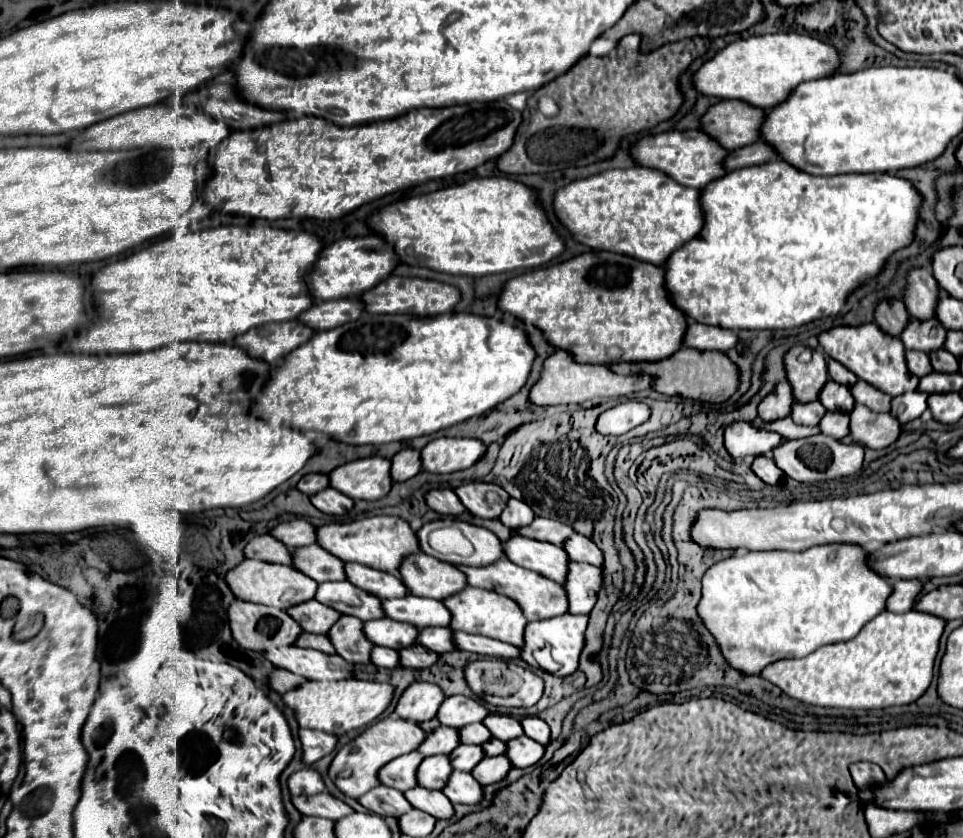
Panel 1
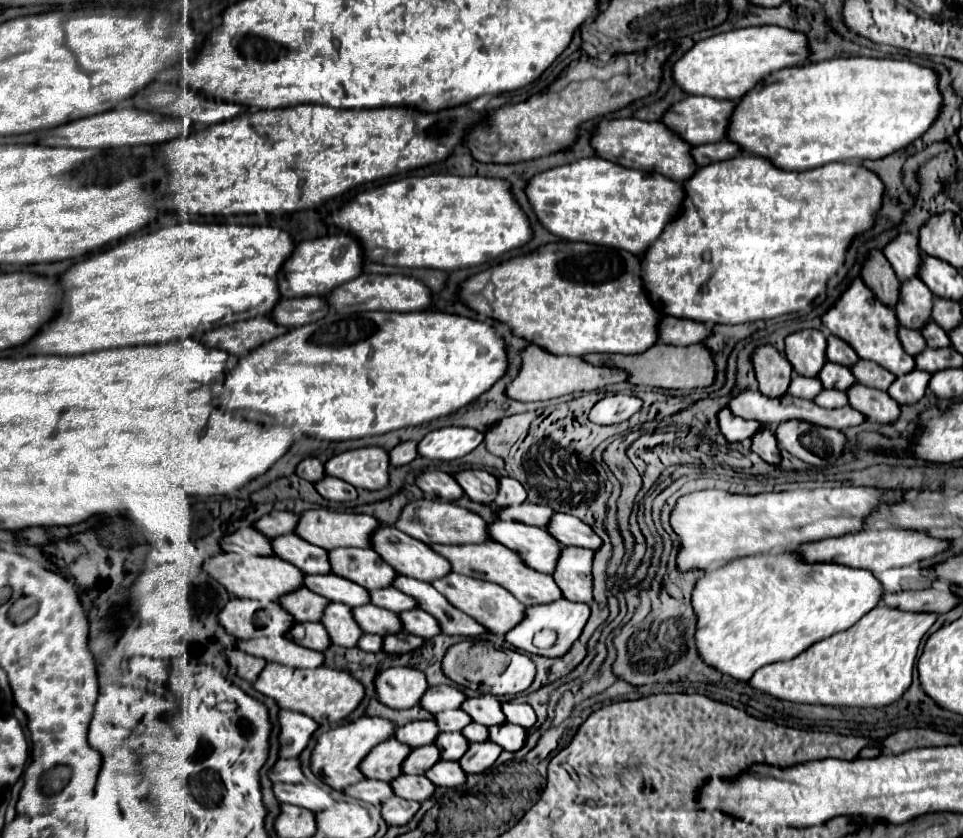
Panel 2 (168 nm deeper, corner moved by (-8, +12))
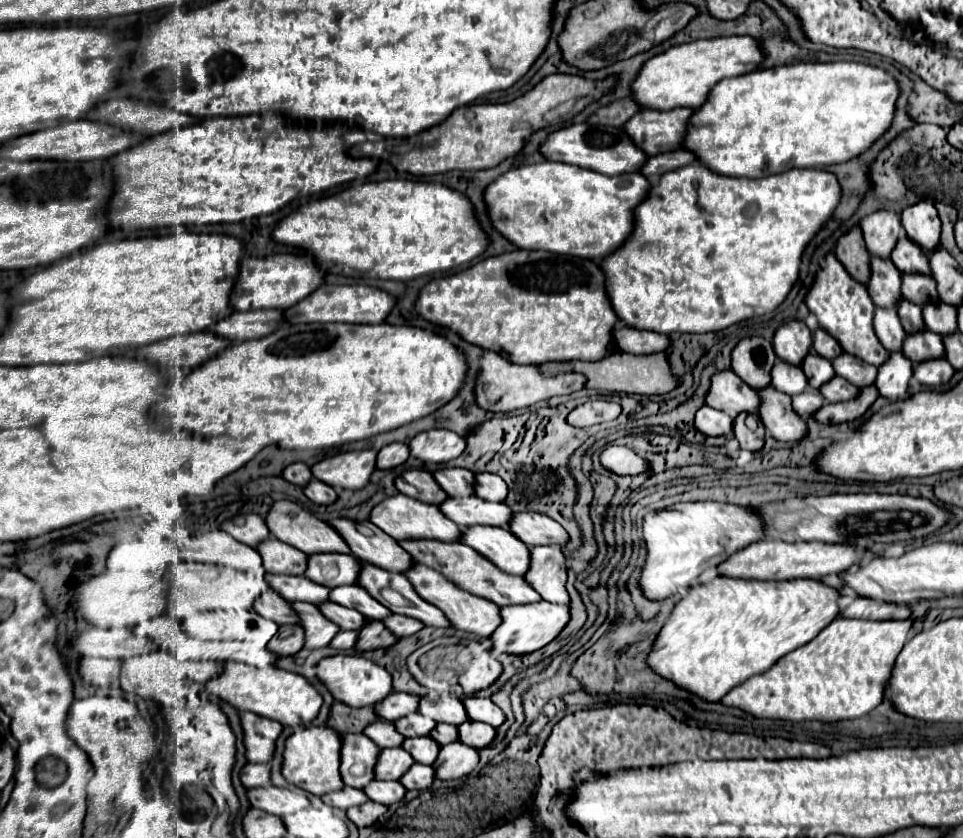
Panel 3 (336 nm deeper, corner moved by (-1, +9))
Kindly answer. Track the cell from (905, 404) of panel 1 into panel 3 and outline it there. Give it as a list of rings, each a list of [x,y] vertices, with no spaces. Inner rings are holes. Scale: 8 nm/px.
[[[903,352],[891,354],[883,366],[877,370],[875,386],[879,394],[887,400],[901,400],[907,396],[907,384],[913,374],[913,362],[903,358]]]

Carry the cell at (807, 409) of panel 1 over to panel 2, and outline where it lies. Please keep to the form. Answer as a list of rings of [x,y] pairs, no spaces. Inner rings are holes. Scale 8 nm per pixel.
[[[792,375],[792,383],[788,387],[788,393],[798,397],[798,399],[806,399],[806,401],[814,401],[814,397],[818,393],[822,393],[824,387],[820,383],[818,377],[802,377],[802,375]]]

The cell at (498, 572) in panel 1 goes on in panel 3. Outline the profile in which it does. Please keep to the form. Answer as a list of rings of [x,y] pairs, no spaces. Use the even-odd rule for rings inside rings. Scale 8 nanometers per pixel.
[[[403,540],[399,546],[413,558],[413,562],[421,562],[439,574],[443,574],[449,582],[459,586],[461,590],[467,590],[469,594],[475,594],[479,598],[485,598],[489,602],[495,602],[497,606],[507,604],[529,604],[541,600],[539,594],[521,578],[511,576],[495,568],[487,558],[477,554],[473,548],[461,544],[461,542],[435,542],[435,540]]]

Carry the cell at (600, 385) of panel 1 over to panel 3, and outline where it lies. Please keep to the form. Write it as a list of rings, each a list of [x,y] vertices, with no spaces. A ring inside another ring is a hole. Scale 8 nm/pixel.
[[[485,352],[481,356],[481,370],[475,380],[475,402],[489,412],[511,412],[517,408],[531,406],[539,400],[547,400],[551,396],[561,396],[561,394],[571,394],[575,390],[583,388],[583,376],[573,376],[573,374],[559,374],[555,378],[543,376],[537,366],[519,366],[511,364],[497,352]]]

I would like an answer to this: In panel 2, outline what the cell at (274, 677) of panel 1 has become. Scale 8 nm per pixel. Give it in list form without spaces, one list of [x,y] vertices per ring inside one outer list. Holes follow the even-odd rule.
[[[236,651],[234,659],[230,659],[230,661],[232,661],[232,665],[236,667],[236,673],[238,673],[242,679],[246,679],[246,681],[254,681],[254,679],[262,673],[262,669],[268,665],[268,661],[264,661],[264,659],[260,659],[260,657],[246,655],[246,653],[242,653],[242,651]]]

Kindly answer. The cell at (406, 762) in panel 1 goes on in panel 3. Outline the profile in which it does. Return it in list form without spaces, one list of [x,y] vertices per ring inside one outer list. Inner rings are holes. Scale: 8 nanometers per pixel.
[[[343,734],[343,758],[339,766],[343,784],[365,788],[367,782],[373,780],[373,766],[379,750],[381,748],[363,734]]]

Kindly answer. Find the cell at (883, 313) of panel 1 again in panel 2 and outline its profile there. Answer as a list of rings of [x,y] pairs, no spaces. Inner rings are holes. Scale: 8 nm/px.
[[[880,251],[870,253],[870,257],[862,269],[862,279],[872,289],[872,293],[876,295],[876,299],[880,303],[884,303],[886,307],[892,307],[892,309],[896,307],[900,281],[896,279],[894,269],[890,267],[890,263],[884,259],[884,255]]]

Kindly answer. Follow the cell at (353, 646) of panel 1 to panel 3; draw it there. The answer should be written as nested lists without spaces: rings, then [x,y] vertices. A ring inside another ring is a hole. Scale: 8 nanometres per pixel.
[[[291,602],[291,608],[299,616],[299,624],[305,630],[303,648],[323,648],[331,642],[331,638],[339,632],[339,626],[327,620],[315,604],[307,602]]]

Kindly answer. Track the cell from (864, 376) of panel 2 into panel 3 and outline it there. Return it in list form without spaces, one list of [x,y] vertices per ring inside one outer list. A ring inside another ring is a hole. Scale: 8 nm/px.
[[[841,352],[839,358],[833,358],[833,370],[837,376],[849,380],[851,384],[855,384],[857,388],[861,386],[869,386],[875,382],[875,376],[877,376],[877,368],[871,366],[871,364],[865,364],[863,360],[855,358],[853,354],[847,354],[847,352]]]

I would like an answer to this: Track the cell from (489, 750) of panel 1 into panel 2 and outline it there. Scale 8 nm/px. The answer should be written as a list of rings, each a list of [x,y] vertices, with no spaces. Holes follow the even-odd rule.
[[[470,723],[462,729],[462,733],[466,733],[466,737],[470,737],[470,741],[488,741],[490,733],[488,727],[480,725],[480,723]]]

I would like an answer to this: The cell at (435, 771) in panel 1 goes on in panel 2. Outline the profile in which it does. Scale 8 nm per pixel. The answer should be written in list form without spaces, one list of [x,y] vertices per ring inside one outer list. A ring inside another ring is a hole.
[[[436,745],[418,747],[418,749],[412,749],[412,753],[408,755],[408,759],[402,763],[402,771],[404,773],[422,775],[430,767],[434,767],[434,763],[438,763],[438,761],[440,761],[440,751],[438,751]]]

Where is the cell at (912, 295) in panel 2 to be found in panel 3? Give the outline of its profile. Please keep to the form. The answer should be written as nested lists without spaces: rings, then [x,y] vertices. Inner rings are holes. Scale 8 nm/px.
[[[871,258],[869,290],[875,306],[895,308],[901,298],[901,272],[889,258]]]

